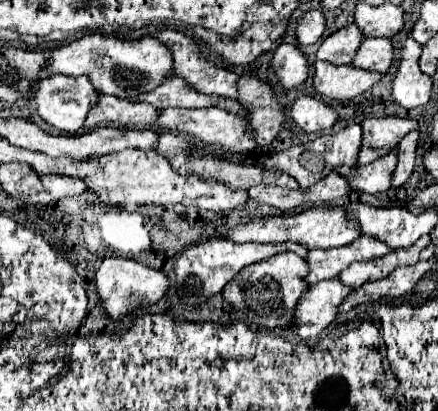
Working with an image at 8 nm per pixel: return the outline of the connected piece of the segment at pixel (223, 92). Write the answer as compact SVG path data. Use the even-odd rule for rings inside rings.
M162 29L162 31L158 31L158 33L154 35L154 39L158 39L162 45L166 45L166 47L170 49L172 59L174 59L174 75L182 77L194 91L206 93L206 95L230 97L230 99L236 99L236 97L238 97L238 93L236 93L236 79L238 79L238 75L232 73L232 71L226 69L226 67L220 67L220 65L208 61L208 59L200 53L198 45L196 45L190 37L186 37L184 33L178 33L178 31Z

